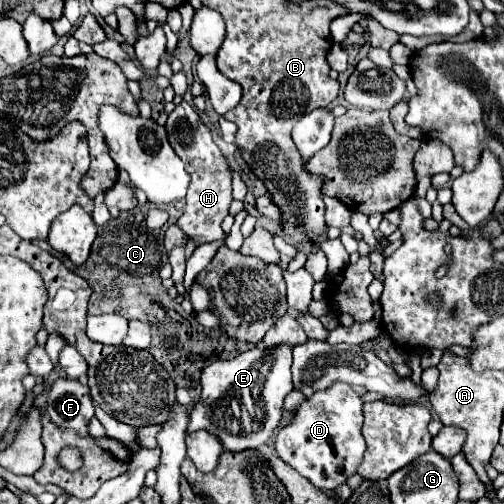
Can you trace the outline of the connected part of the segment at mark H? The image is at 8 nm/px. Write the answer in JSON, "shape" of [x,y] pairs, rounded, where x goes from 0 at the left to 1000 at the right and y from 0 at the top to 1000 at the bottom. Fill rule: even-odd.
{"shape":[[[367,198],[355,210],[347,210],[347,218],[335,226],[327,254],[331,254],[331,270],[335,270],[335,282],[347,298],[347,306],[363,317],[367,337],[379,349],[379,361],[371,373],[367,421],[355,433],[351,448],[375,472],[383,472],[383,480],[391,488],[407,484],[407,480],[438,476],[446,468],[446,460],[438,456],[438,440],[454,425],[454,409],[462,401],[458,333],[454,333],[450,317],[442,313],[435,290],[423,282],[415,254],[395,238],[395,226],[387,222],[387,214],[379,206],[371,206]]]}

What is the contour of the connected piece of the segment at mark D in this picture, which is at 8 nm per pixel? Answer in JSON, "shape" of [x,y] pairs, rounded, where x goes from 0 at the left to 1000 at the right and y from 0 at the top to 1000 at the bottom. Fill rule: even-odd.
{"shape":[[[669,758],[665,766],[633,774],[633,782],[621,782],[601,802],[593,802],[577,825],[577,837],[550,857],[546,897],[565,921],[585,929],[633,972],[665,972],[696,940],[704,940],[704,929],[720,909],[724,873],[716,865],[716,841],[716,786],[696,766]]]}

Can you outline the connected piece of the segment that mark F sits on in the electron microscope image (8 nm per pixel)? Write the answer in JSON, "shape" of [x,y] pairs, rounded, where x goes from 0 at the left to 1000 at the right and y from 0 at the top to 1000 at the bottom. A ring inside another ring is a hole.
{"shape":[[[117,750],[97,774],[93,802],[93,821],[109,845],[141,849],[157,865],[177,861],[177,833],[188,821],[177,766],[165,766],[153,754]]]}

